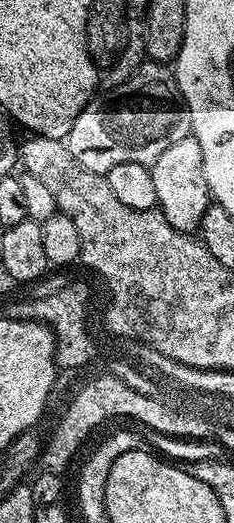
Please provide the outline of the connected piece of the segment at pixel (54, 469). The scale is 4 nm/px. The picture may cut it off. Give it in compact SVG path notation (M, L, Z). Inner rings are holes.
M104 373L93 379L73 400L69 403L69 408L65 411L65 416L57 423L57 428L53 431L49 443L44 444L39 456L39 467L41 471L50 471L56 475L65 473L69 467L69 462L77 455L77 450L81 447L81 442L96 429L100 423L105 423L108 419L113 419L116 415L122 415L125 419L134 419L137 423L142 423L142 428L149 428L158 431L159 434L174 436L179 440L207 441L209 427L205 427L204 422L194 421L186 418L182 409L172 411L167 404L161 403L160 398L144 396L141 390L132 388L131 385L123 382L118 376Z

